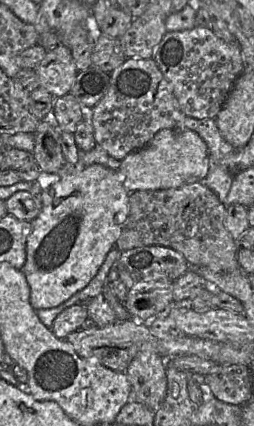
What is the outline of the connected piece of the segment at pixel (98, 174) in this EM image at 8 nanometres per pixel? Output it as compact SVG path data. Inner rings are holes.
M92 164L79 172L61 177L44 189L40 193L40 197L42 201L42 208L38 216L31 221L32 231L26 241L26 261L21 269L30 287L30 303L35 310L56 307L64 303L72 295L82 290L89 284L103 264L108 252L115 246L129 209L129 192L123 185L122 175L118 170L113 170L100 164Z

